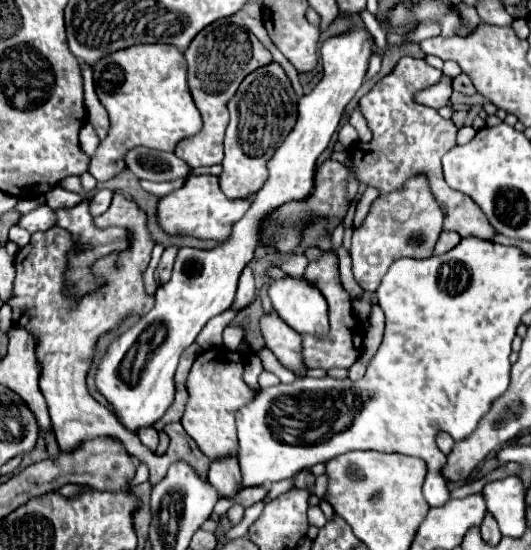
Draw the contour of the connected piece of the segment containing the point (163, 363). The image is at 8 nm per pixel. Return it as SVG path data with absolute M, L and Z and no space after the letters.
M352 30L328 38L322 44L320 54L324 76L310 94L300 98L296 126L268 160L268 180L252 198L244 218L232 226L228 240L210 250L180 248L172 278L156 290L154 308L130 330L120 334L102 356L96 372L96 390L106 398L114 416L126 430L138 434L140 428L148 428L164 416L174 402L174 372L180 354L196 340L210 318L222 314L234 302L238 278L260 246L264 220L280 206L304 200L310 194L316 160L336 132L344 108L364 82L368 60L372 56L372 40L366 30Z

